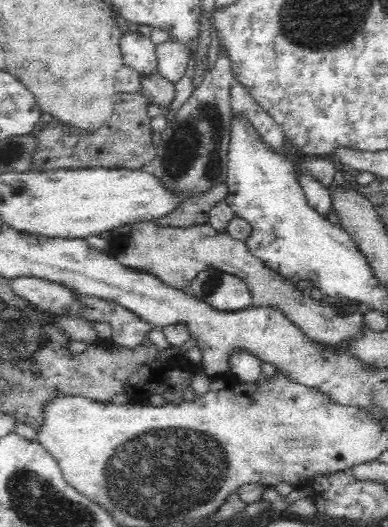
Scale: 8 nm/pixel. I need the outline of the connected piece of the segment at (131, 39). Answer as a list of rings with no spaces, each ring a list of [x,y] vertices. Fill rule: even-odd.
[[[127,31],[120,42],[123,64],[144,76],[159,74],[156,45],[147,36]]]

